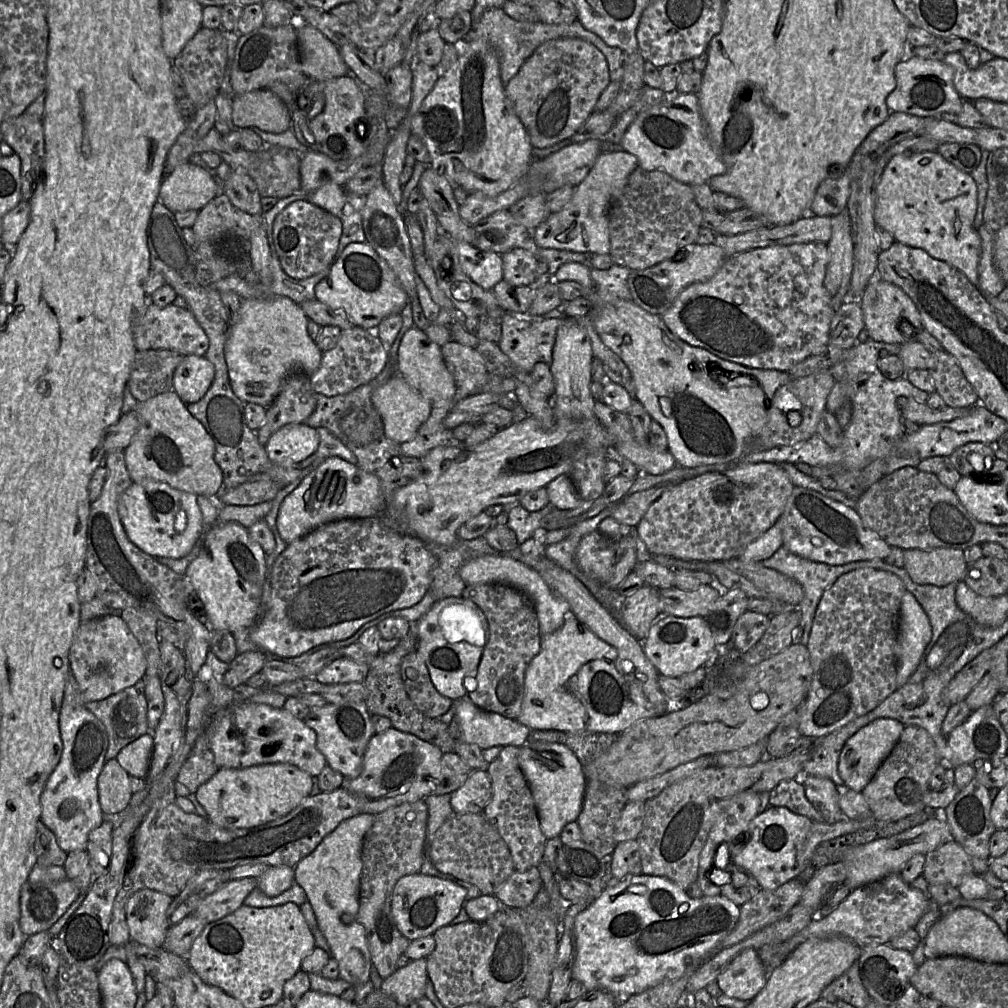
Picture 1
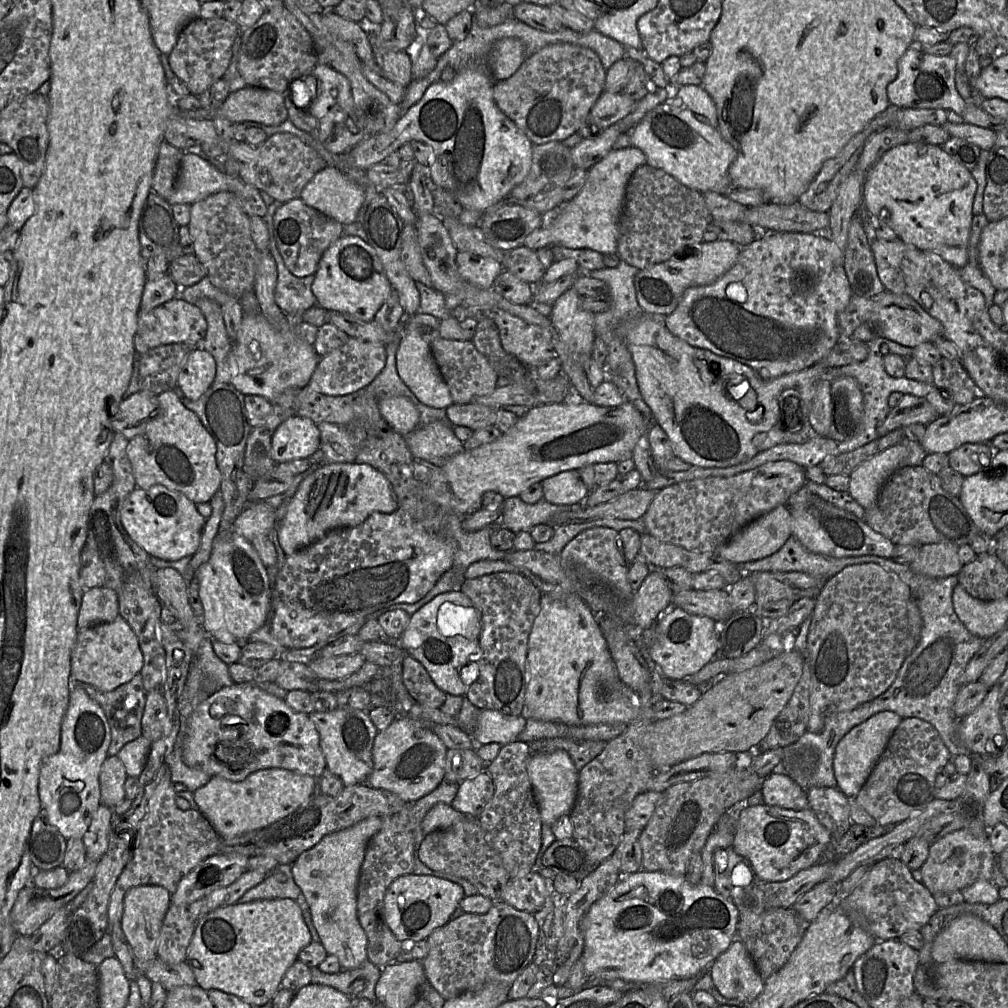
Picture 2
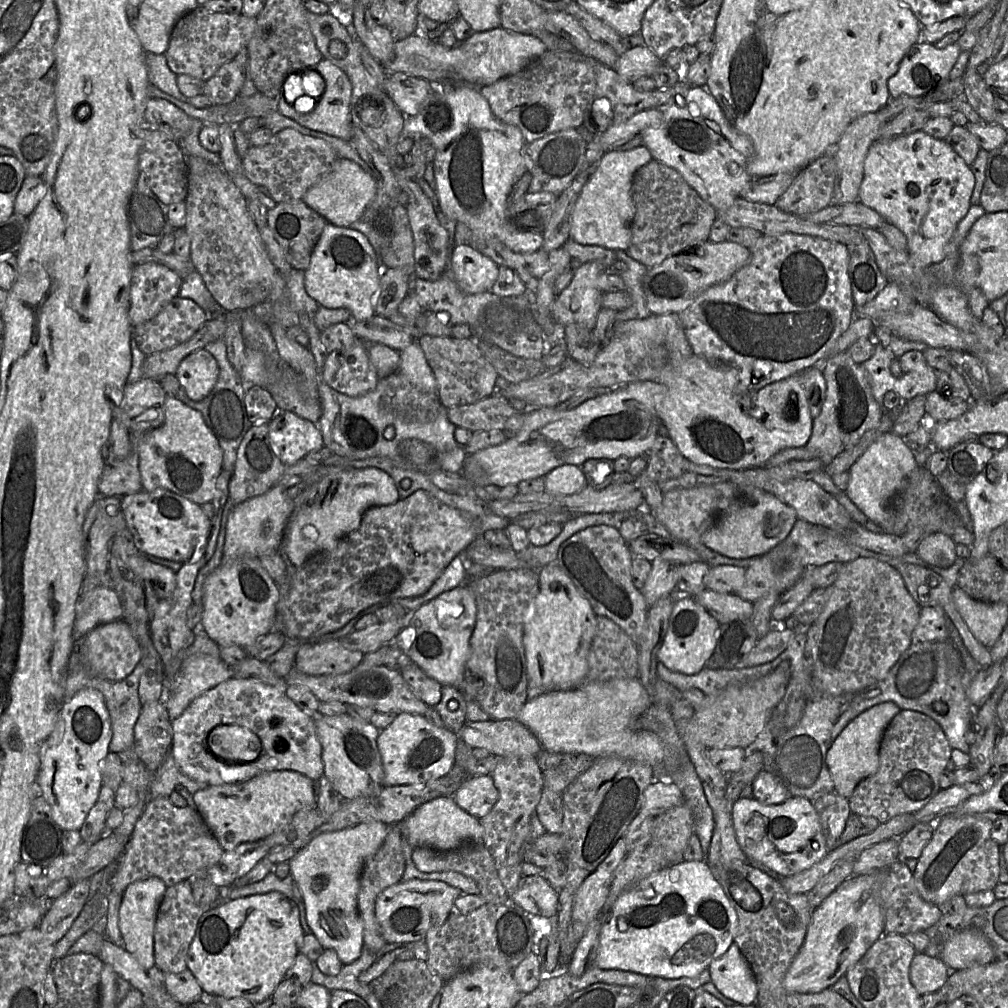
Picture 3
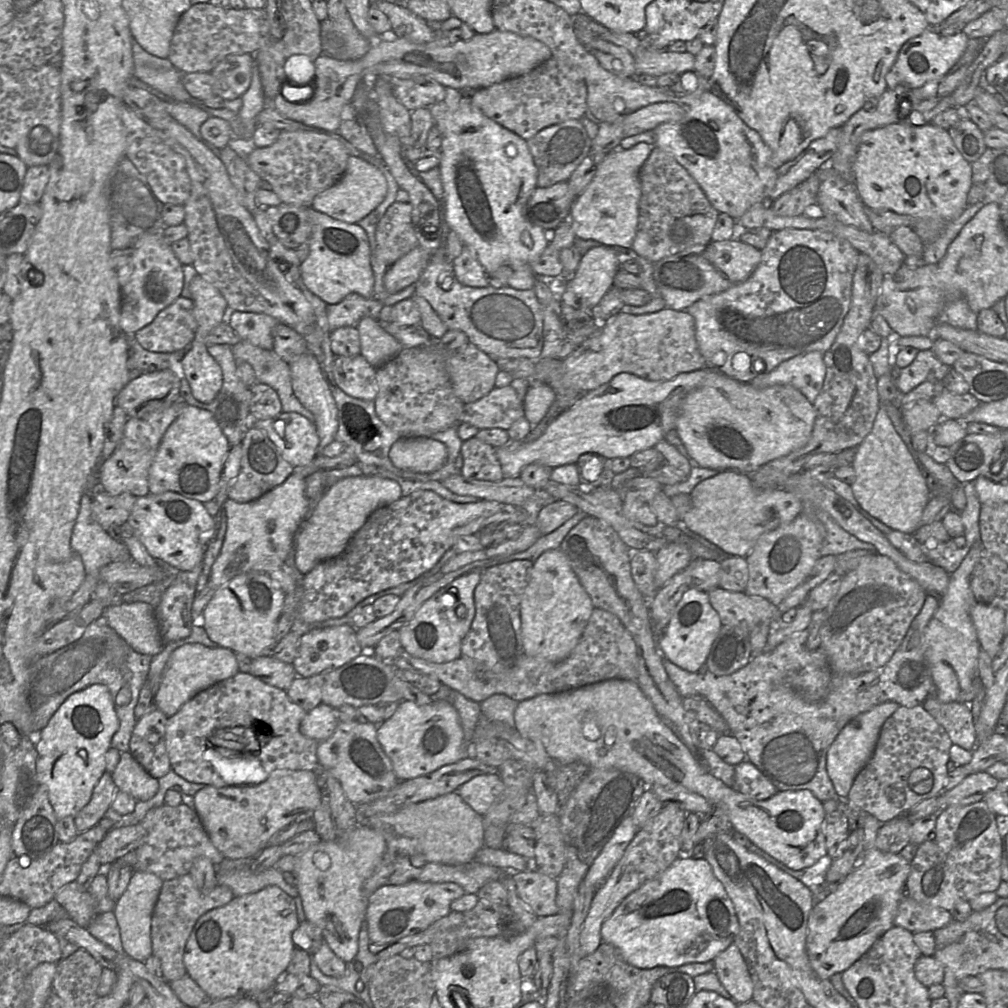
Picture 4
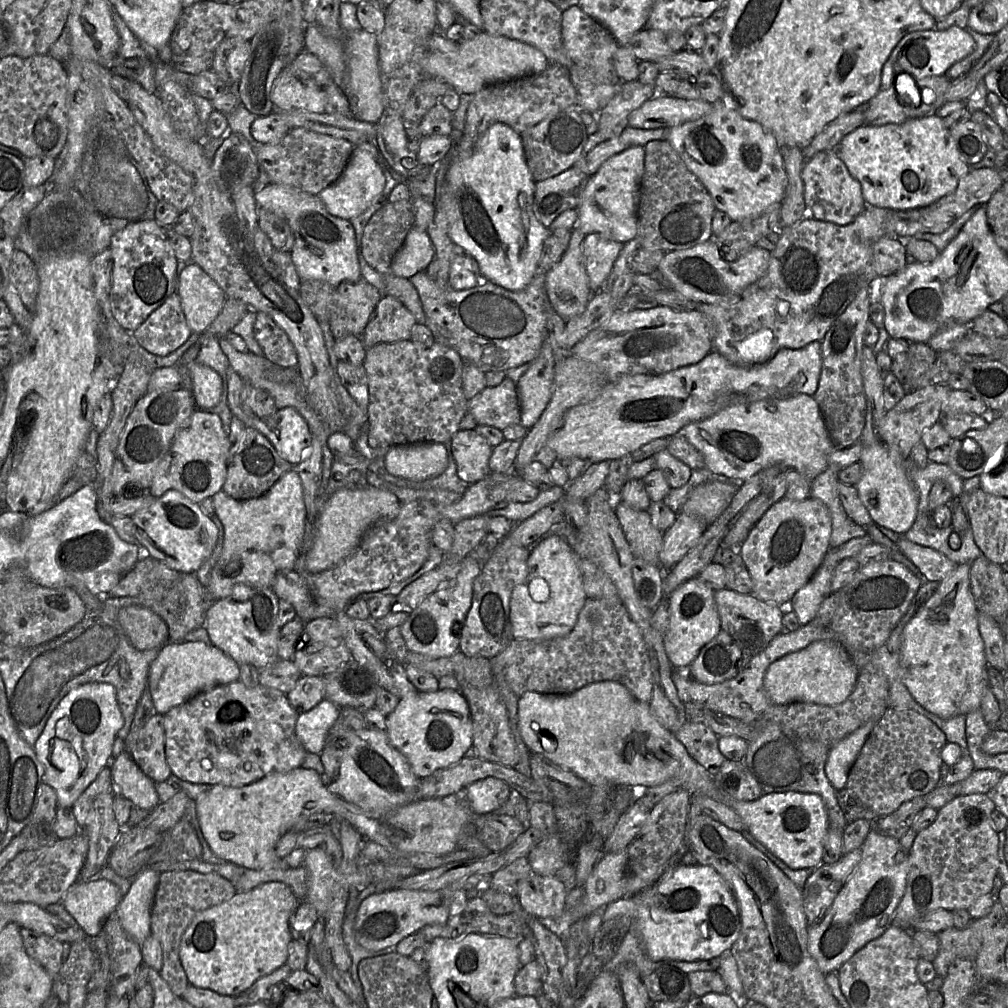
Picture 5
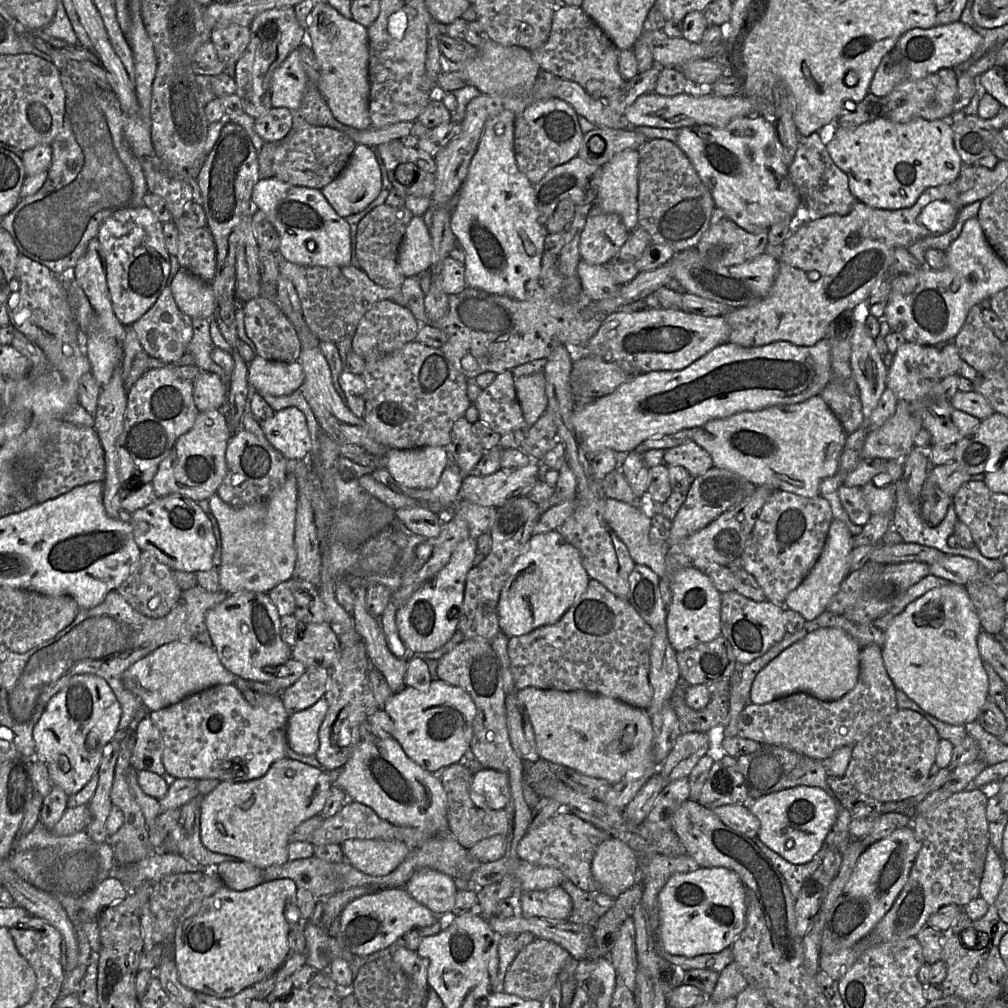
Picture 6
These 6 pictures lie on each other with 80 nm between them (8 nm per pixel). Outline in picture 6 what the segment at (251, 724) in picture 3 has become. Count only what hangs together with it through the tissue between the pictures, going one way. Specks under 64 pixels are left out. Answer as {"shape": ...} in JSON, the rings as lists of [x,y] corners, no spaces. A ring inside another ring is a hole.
{"shape":[[[231,683],[217,685],[161,710],[149,712],[148,716],[159,729],[163,740],[162,762],[166,773],[172,777],[172,781],[190,778],[247,782],[261,778],[274,762],[287,758],[286,729],[290,715],[285,709],[281,694],[282,692],[264,694],[254,690],[241,691]]]}

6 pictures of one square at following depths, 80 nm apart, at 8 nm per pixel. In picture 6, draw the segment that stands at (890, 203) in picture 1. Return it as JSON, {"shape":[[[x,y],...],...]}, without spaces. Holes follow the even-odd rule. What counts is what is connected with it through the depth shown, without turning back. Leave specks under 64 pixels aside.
{"shape":[[[880,116],[870,122],[865,122],[855,128],[833,127],[833,129],[821,129],[818,133],[821,136],[826,132],[826,148],[835,163],[848,177],[848,184],[851,193],[861,203],[869,206],[884,209],[900,209],[912,206],[919,196],[929,187],[948,184],[956,180],[960,174],[963,161],[954,146],[953,129],[948,121],[944,119],[926,120],[923,118],[914,118],[908,122],[895,122],[885,116]]]}

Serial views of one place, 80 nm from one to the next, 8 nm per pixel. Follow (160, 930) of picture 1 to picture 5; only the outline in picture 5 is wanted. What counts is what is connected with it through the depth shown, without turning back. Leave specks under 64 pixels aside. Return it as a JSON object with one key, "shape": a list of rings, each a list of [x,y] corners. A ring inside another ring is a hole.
{"shape":[[[143,868],[132,879],[115,913],[125,932],[140,945],[151,936],[151,909],[160,873]]]}

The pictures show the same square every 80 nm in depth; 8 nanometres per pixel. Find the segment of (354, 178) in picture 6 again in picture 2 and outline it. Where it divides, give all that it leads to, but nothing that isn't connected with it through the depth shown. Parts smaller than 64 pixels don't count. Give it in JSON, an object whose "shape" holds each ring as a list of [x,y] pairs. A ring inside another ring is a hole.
{"shape":[[[327,165],[303,189],[300,199],[342,225],[355,221],[365,193],[335,166]]]}

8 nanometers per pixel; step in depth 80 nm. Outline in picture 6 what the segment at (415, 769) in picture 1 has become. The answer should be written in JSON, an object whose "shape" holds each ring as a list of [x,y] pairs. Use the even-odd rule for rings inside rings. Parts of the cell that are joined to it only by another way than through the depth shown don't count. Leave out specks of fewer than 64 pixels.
{"shape":[[[436,678],[425,690],[406,687],[402,691],[393,694],[386,700],[383,709],[394,723],[392,739],[400,744],[405,754],[412,761],[429,772],[437,774],[443,768],[462,761],[465,752],[471,748],[476,707],[470,695],[461,687],[453,686]]]}

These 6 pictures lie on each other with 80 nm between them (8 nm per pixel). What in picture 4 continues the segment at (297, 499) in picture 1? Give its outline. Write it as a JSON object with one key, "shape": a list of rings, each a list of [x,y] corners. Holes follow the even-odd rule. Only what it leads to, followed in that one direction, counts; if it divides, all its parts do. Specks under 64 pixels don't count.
{"shape":[[[378,476],[346,477],[328,487],[317,501],[310,502],[310,511],[295,536],[295,564],[298,570],[305,575],[319,563],[343,554],[374,510],[402,497],[401,488],[394,480]]]}

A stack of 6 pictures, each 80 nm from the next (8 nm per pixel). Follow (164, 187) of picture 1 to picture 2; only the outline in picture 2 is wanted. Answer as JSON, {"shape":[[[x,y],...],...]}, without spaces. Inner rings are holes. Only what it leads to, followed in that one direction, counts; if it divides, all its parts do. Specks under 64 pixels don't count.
{"shape":[[[184,153],[174,191],[167,202],[170,206],[193,205],[218,192],[238,192],[244,185],[239,176],[228,175],[199,156]]]}

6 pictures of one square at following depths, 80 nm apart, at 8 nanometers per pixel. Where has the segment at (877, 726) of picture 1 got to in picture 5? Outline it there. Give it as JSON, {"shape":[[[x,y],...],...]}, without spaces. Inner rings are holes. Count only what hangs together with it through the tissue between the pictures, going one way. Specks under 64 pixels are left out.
{"shape":[[[871,721],[864,724],[830,749],[825,771],[836,790],[846,788],[850,769],[876,722]]]}

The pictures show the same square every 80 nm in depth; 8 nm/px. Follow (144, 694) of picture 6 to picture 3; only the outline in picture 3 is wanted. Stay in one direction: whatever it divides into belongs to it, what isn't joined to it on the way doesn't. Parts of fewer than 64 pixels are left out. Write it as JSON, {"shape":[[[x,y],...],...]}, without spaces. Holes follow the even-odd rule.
{"shape":[[[195,654],[182,661],[171,680],[166,679],[164,670],[164,687],[159,700],[174,720],[193,700],[232,676],[231,667],[220,658]]]}

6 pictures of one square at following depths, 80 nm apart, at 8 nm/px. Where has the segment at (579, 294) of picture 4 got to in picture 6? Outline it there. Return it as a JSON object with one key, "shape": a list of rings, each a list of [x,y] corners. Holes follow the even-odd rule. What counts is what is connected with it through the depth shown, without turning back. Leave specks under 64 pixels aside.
{"shape":[[[591,206],[580,239],[582,259],[592,264],[608,265],[630,236],[621,217]]]}

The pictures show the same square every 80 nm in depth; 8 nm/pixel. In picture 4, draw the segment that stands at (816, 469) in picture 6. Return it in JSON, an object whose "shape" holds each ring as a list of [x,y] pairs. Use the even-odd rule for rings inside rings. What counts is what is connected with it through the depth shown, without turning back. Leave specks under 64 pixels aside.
{"shape":[[[709,368],[701,384],[682,401],[675,430],[695,465],[751,475],[765,464],[805,446],[815,418],[814,404],[791,385],[755,388]]]}

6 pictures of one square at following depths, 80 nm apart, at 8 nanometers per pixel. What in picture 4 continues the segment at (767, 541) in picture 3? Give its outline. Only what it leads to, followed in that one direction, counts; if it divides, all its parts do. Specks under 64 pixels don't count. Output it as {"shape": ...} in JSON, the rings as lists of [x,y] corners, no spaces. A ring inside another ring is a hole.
{"shape":[[[735,470],[721,471],[700,482],[690,493],[690,497],[691,506],[682,517],[683,527],[730,556],[747,557],[762,534],[792,522],[803,511],[802,501],[794,492],[757,488],[749,475]]]}

